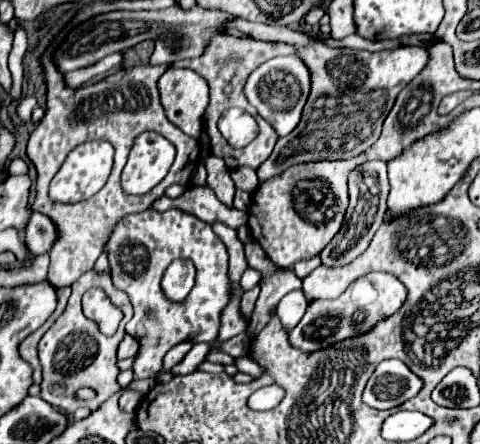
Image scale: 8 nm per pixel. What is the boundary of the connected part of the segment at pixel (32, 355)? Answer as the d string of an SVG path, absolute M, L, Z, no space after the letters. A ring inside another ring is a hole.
M56 309L54 311L54 315L38 329L38 331L34 331L30 337L26 337L22 343L20 343L20 357L26 361L26 363L30 363L30 367L32 367L32 381L38 385L40 381L42 381L42 369L40 369L40 363L38 363L38 351L36 351L36 345L38 345L38 341L42 339L42 335L48 331L48 327L54 323L54 317L58 317L60 315L60 309Z

